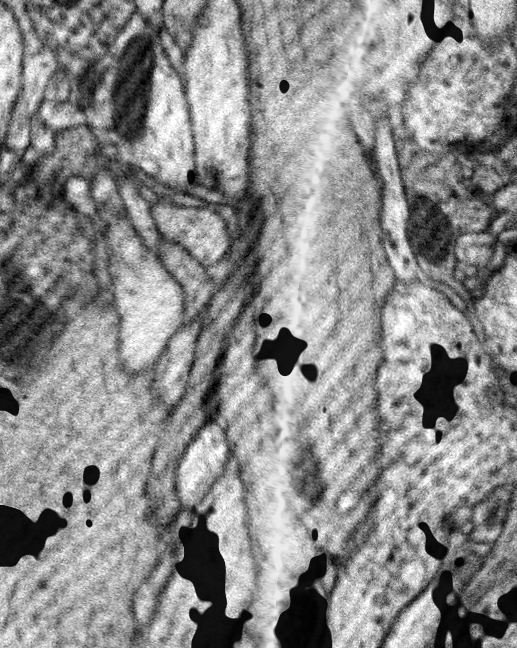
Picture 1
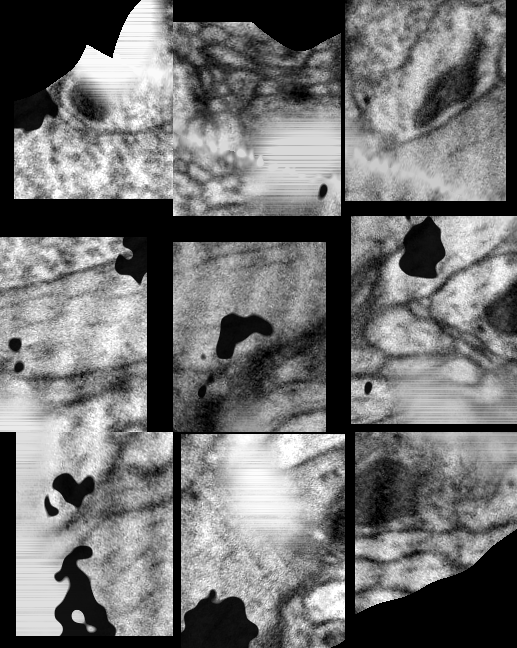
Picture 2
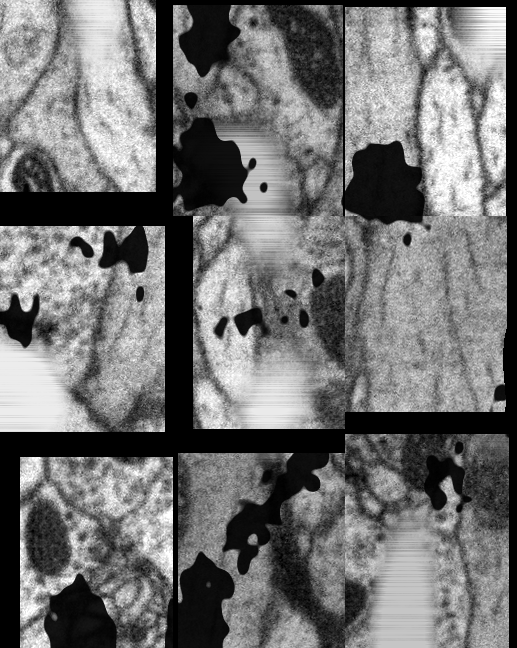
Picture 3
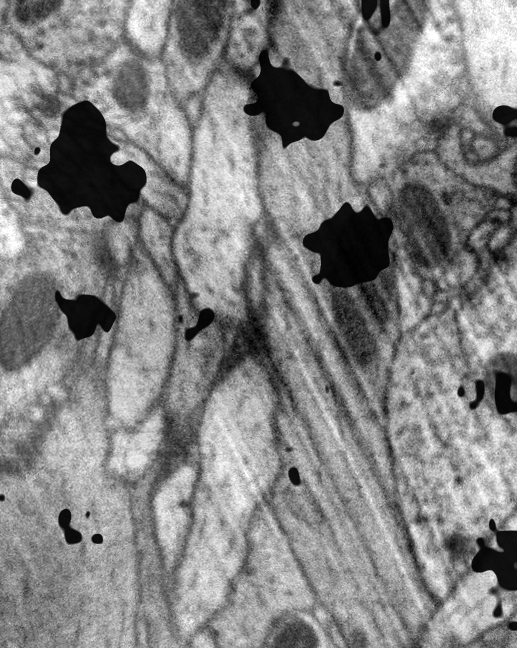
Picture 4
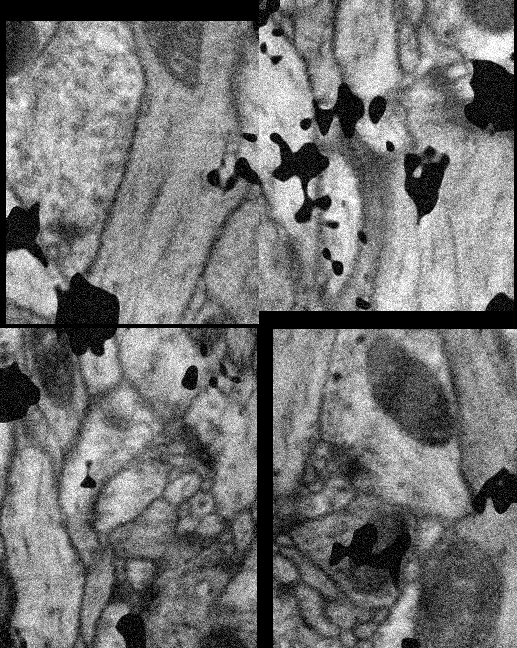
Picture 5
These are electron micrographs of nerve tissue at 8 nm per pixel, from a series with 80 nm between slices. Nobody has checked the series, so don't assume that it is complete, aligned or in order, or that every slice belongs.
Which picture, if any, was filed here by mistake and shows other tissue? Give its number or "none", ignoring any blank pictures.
none

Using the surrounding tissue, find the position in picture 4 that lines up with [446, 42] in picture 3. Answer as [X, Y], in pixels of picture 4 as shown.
[224, 32]

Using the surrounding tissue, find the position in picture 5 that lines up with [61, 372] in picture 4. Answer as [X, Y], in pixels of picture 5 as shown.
[446, 35]

